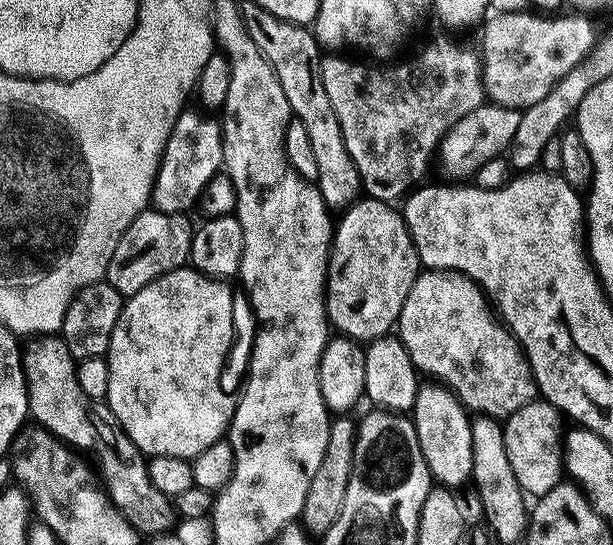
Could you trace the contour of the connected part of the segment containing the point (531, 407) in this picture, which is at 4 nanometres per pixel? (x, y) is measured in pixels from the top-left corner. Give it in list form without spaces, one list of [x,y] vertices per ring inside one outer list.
[[[535,398],[504,421],[507,462],[511,462],[511,470],[515,470],[515,478],[526,497],[541,497],[563,480],[566,466],[561,420],[563,413],[554,404],[544,398]]]

